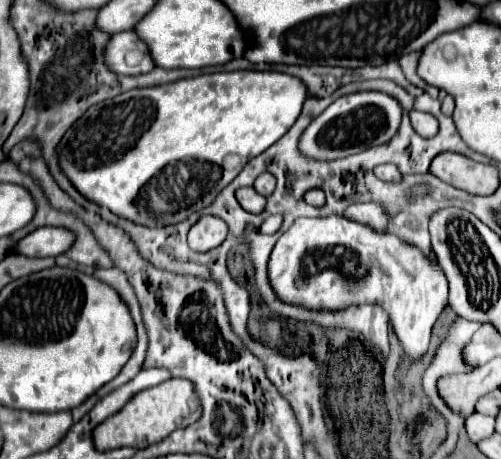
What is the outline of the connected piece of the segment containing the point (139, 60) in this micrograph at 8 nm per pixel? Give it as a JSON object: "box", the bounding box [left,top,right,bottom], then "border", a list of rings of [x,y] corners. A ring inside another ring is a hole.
{"box":[106,28,154,76],"border":[[[134,28],[112,36],[106,48],[106,64],[112,72],[128,76],[144,74],[154,68],[154,60],[148,52],[148,46],[144,46],[142,38],[136,34]]]}

